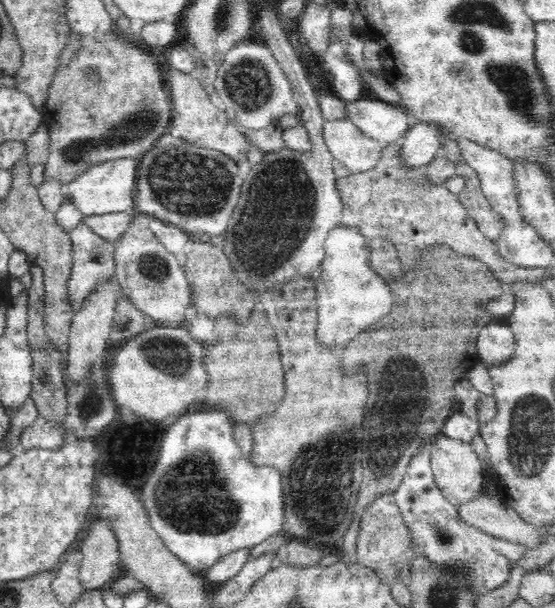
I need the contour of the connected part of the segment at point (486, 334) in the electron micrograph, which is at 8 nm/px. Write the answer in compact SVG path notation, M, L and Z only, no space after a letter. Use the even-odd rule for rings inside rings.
M490 323L480 330L476 350L480 363L487 367L502 365L513 359L515 351L514 334L509 325Z

